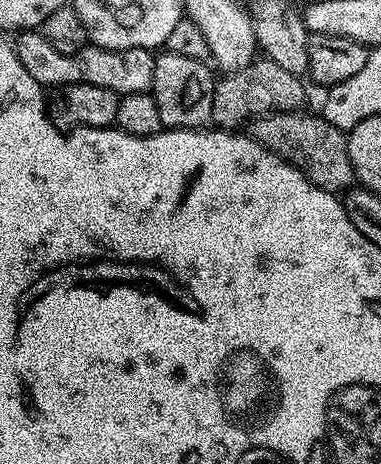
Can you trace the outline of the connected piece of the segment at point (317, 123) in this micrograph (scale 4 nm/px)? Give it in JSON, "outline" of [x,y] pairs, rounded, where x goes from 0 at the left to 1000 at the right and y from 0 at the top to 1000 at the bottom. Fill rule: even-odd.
{"outline":[[[711,239],[669,250],[654,261],[651,291],[682,315],[777,358],[777,366],[798,373],[829,401],[879,418],[906,416],[932,394],[924,349],[913,341],[911,287],[871,272],[871,263],[861,263],[845,248],[824,244],[822,250],[803,239]]]}

